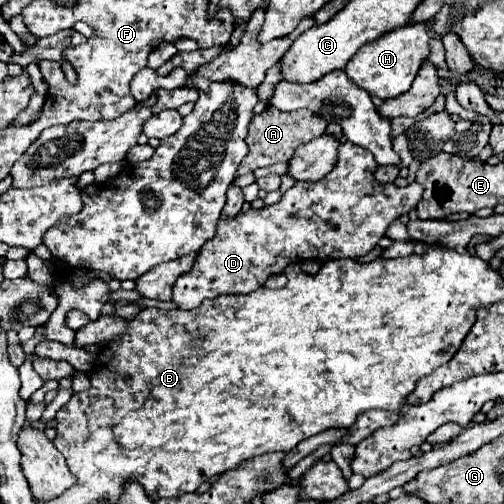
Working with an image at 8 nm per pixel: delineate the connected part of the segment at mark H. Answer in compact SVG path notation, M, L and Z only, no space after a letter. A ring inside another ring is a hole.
M412 23L412 25L392 31L392 35L388 33L384 37L376 39L374 43L368 43L366 47L362 47L356 53L356 57L348 61L344 71L354 85L368 91L372 97L392 99L410 89L410 85L420 69L420 63L422 63L422 59L428 57L428 53L430 53L430 49L428 49L428 35L426 35L424 23Z

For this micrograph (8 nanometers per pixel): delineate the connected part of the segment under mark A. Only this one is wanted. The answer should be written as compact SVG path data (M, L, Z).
M268 109L264 113L256 115L252 119L252 125L250 125L250 131L248 131L248 137L246 137L250 151L244 157L244 161L240 163L238 175L246 175L246 173L258 169L258 167L268 167L268 165L274 165L278 161L292 159L294 151L300 145L312 141L314 137L322 135L324 131L326 131L326 121L320 119L314 113L296 113L296 111L284 113L280 109Z

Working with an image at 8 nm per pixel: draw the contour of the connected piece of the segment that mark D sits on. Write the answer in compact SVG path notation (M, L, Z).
M344 141L340 147L336 167L324 175L324 179L316 183L294 183L276 205L266 205L262 209L250 209L246 213L238 213L232 219L220 219L216 225L216 235L204 243L204 247L196 255L196 263L192 271L180 275L180 279L172 287L172 301L180 309L196 309L204 299L214 299L220 293L250 293L260 289L270 275L282 273L286 265L298 263L298 259L358 259L372 251L378 241L386 235L388 227L400 219L400 215L410 213L422 197L424 187L418 183L410 183L400 189L394 183L376 183L374 171L378 163L372 159L370 151Z

